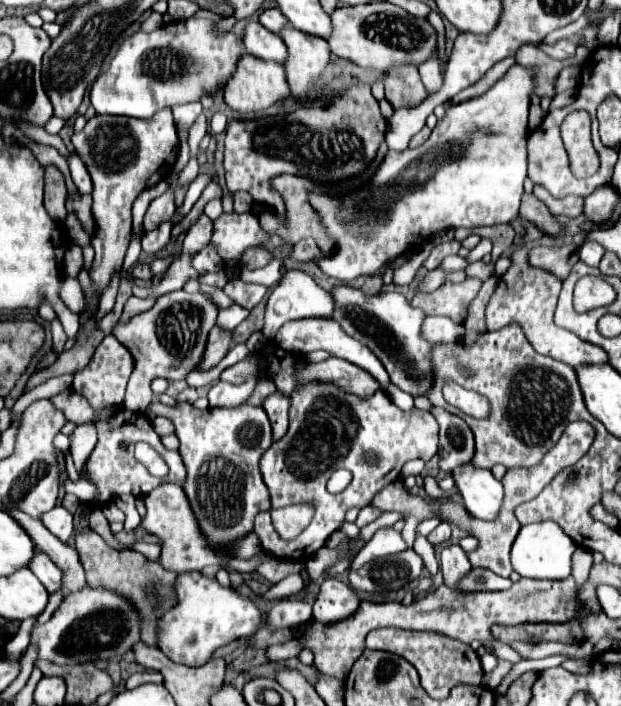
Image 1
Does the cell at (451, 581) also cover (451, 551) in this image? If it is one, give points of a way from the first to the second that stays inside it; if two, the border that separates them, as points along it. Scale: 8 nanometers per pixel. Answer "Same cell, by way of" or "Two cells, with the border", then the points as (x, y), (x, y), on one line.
Same cell, by way of (452, 566)

